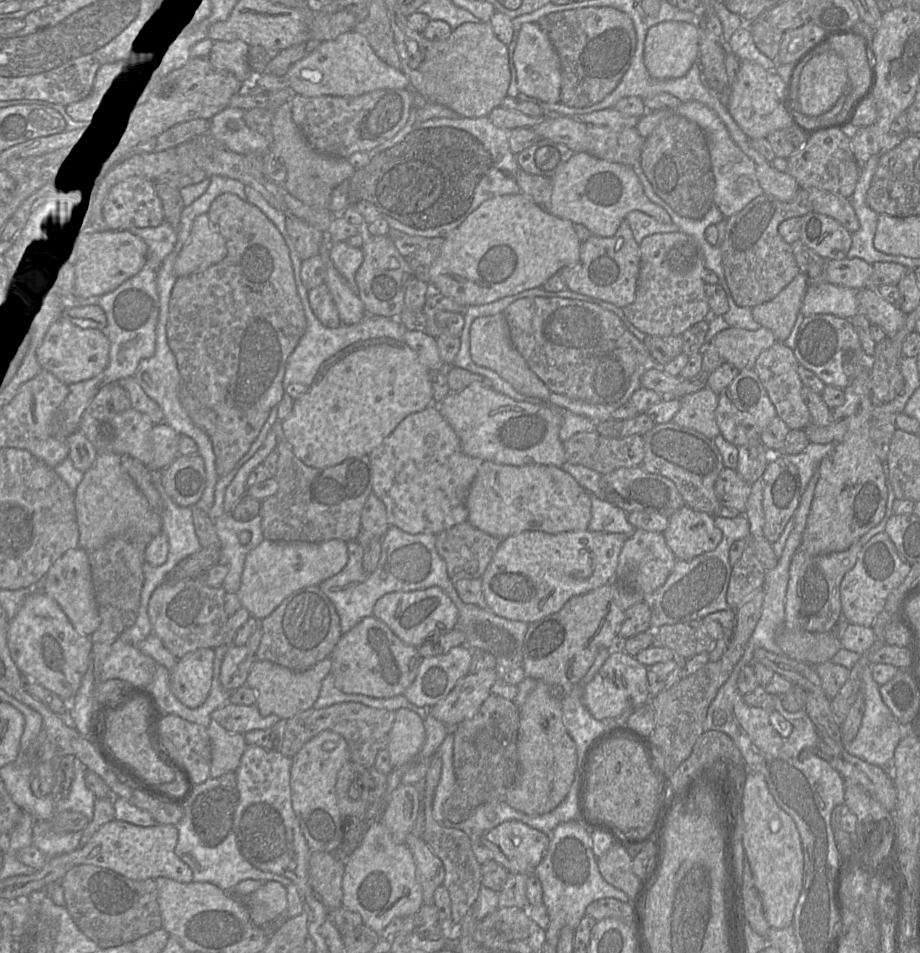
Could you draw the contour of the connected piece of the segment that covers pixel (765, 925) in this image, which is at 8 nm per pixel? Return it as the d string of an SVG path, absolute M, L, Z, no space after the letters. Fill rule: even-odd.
M744 858L743 861L741 897L745 920L755 933L767 937L771 926L764 916L761 896L755 886L753 873L747 858Z

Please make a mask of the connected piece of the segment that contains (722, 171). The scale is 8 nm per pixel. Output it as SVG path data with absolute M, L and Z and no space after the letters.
M685 101L675 109L647 111L639 118L635 128L642 137L647 138L662 120L673 114L696 122L704 130L715 176L713 201L726 219L740 212L753 199L764 193L756 176L755 162L736 145L722 119L707 105L698 101Z

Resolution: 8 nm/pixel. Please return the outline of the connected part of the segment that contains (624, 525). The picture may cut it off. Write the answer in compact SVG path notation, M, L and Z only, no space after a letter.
M590 494L592 502L592 518L588 525L590 531L607 533L623 533L631 535L636 529L628 521L628 513L608 501Z

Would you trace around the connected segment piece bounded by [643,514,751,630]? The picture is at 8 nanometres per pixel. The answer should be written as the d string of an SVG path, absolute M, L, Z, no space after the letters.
M744 514L736 518L714 517L723 537L713 550L692 560L678 560L665 583L652 593L643 595L651 611L651 630L663 625L672 625L692 620L702 620L707 615L731 609L726 600L732 566L729 562L731 545L744 538L751 538L750 524Z

